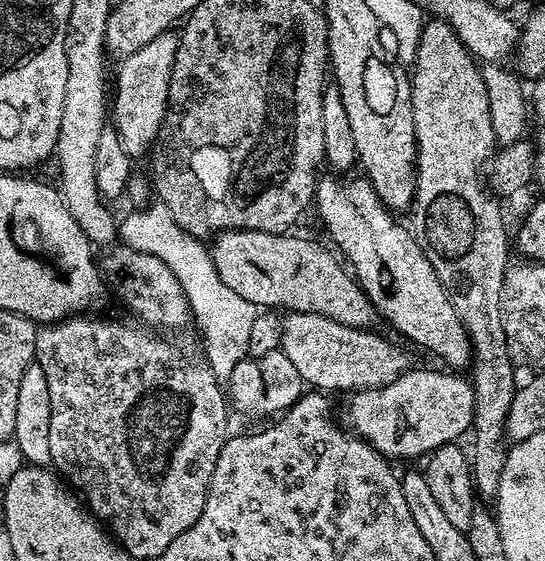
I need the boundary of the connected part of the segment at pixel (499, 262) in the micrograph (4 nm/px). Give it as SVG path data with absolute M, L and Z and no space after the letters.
M430 20L423 25L422 35L420 36L420 40L418 41L418 45L414 52L410 95L412 96L412 116L414 117L416 140L418 141L418 192L413 204L413 209L415 211L418 210L419 231L417 230L417 233L420 235L422 249L426 251L426 255L432 264L432 268L436 272L436 276L440 276L440 280L445 284L447 290L450 291L453 301L458 307L458 313L462 315L462 322L465 323L466 328L470 333L472 345L472 371L474 370L474 378L472 377L472 385L474 388L474 421L472 423L472 435L474 434L475 438L474 454L472 450L472 469L474 471L474 482L481 497L483 494L484 497L490 498L486 500L494 500L498 497L500 476L504 472L504 464L506 463L506 451L508 446L507 443L503 441L503 438L506 433L508 408L512 408L512 400L514 399L514 391L516 389L516 381L514 382L514 366L516 367L516 362L510 353L510 346L506 342L506 333L502 327L502 313L500 312L502 285L506 279L506 271L508 269L508 261L506 262L506 226L502 223L502 210L498 207L499 199L491 193L483 178L484 167L491 161L492 155L496 150L496 145L494 146L496 122L490 113L488 88L482 79L482 71L479 63L476 61L474 55L462 45L461 39L458 38L457 30L455 30L449 22L445 20Z

